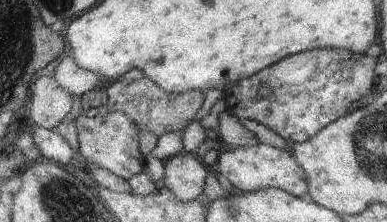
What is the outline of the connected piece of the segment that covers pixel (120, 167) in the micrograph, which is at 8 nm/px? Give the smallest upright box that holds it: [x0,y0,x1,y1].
[73,112,145,181]

